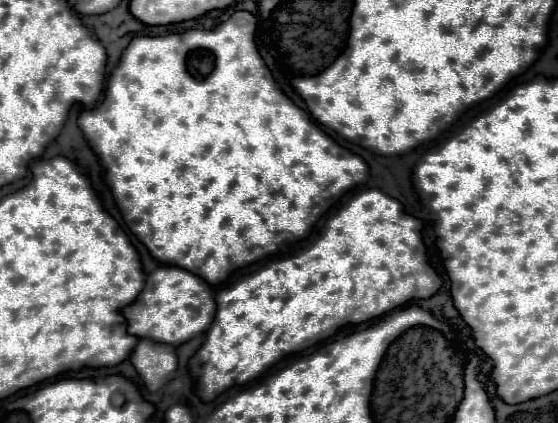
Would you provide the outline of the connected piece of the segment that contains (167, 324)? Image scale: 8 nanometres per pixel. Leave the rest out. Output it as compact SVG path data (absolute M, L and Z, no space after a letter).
M159 267L147 281L135 303L123 307L123 317L127 319L127 333L139 339L155 339L155 343L183 345L195 335L201 335L209 329L215 315L215 301L211 285L195 277L185 269Z

